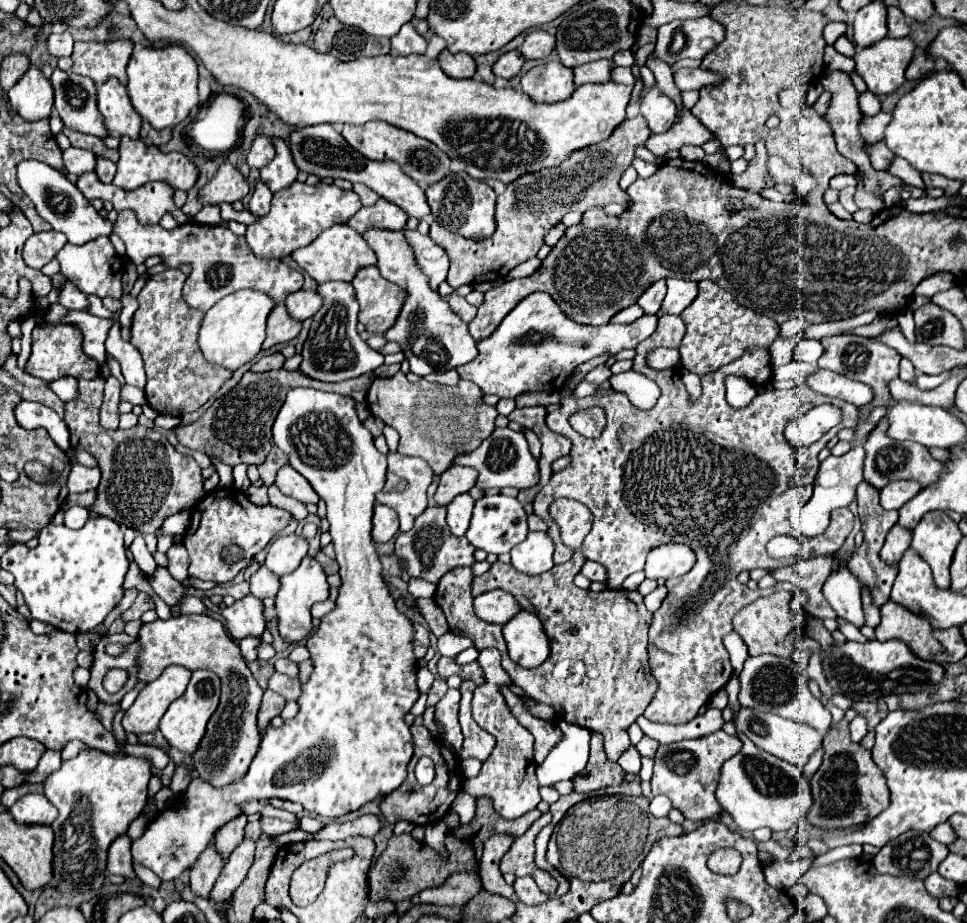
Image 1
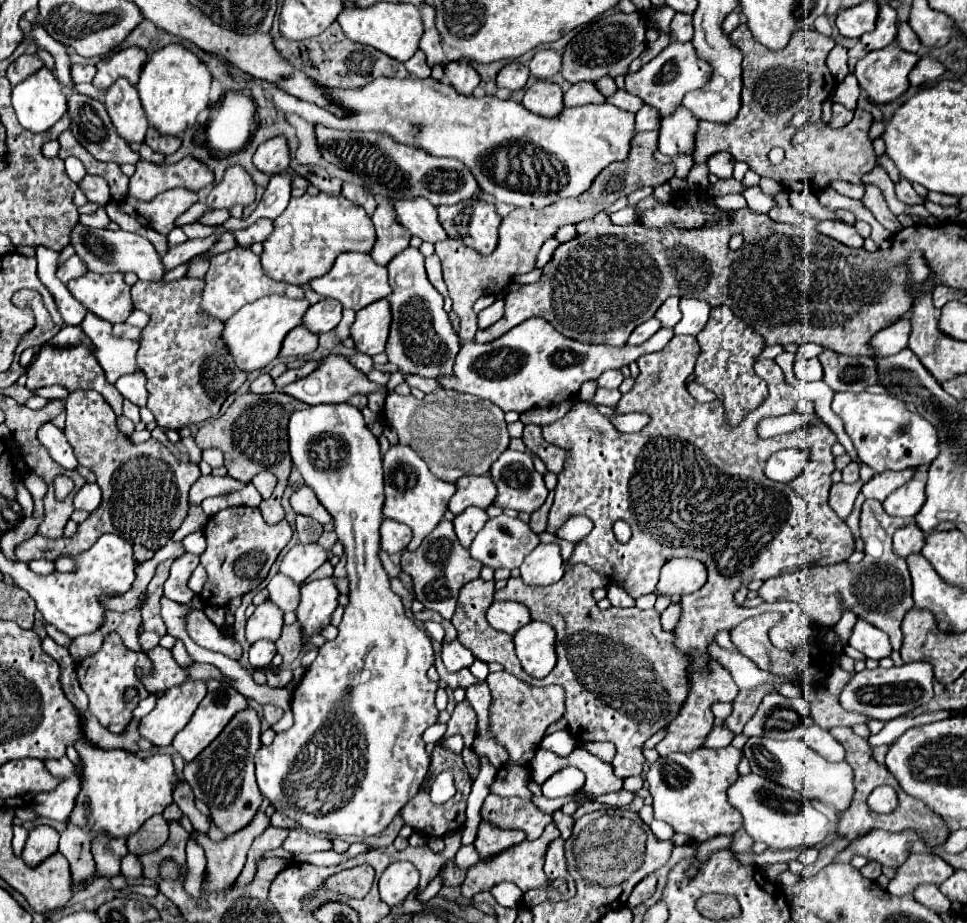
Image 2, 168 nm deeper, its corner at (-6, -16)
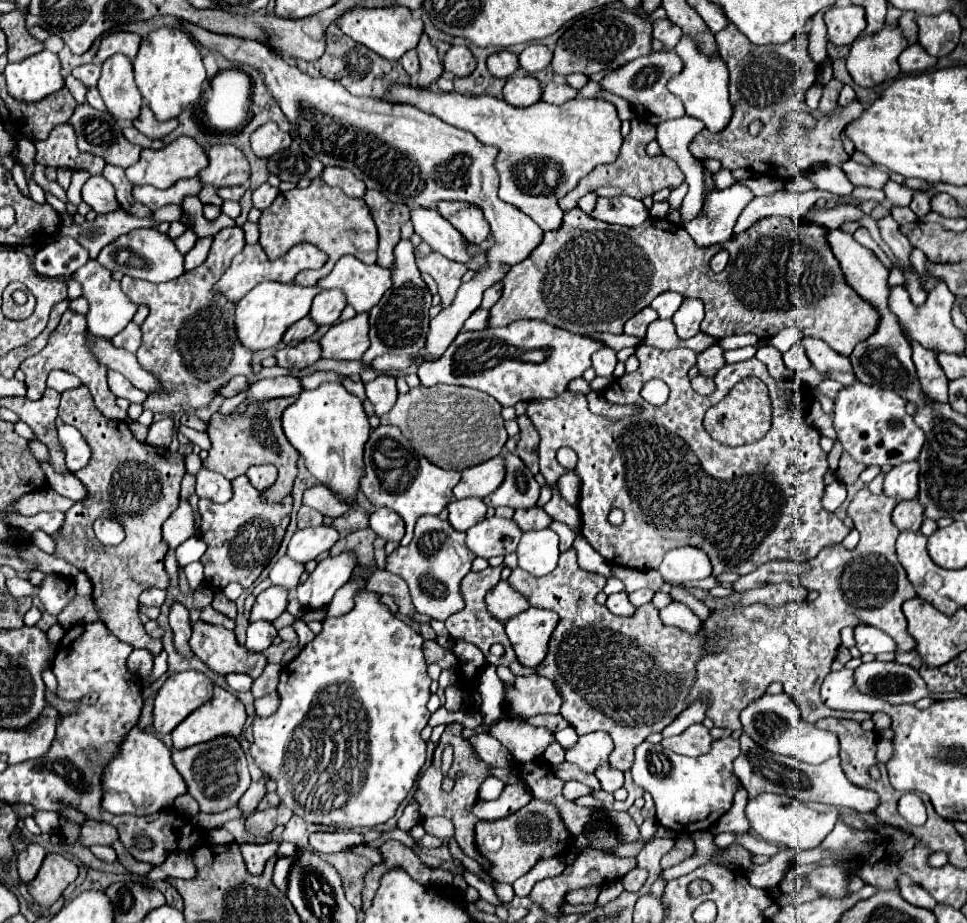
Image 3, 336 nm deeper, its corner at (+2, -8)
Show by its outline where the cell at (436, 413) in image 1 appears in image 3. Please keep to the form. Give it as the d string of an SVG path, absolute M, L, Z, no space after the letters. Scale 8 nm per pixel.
M417 386L409 394L399 394L395 406L381 416L383 424L401 428L411 446L445 470L465 470L501 454L507 442L501 406L485 392L463 386Z

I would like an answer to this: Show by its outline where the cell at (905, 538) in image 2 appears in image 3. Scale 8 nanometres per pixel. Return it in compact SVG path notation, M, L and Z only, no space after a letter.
M917 498L913 500L901 500L897 502L893 510L893 522L899 530L919 530L923 522L923 506L919 504Z

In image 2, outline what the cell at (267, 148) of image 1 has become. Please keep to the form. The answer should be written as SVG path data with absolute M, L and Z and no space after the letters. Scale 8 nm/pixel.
M283 136L271 138L267 142L263 142L255 156L253 156L253 164L259 172L263 174L279 174L281 170L289 168L289 148L287 148L287 140Z

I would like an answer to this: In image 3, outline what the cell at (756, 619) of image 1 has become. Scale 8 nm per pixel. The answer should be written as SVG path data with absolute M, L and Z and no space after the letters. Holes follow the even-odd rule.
M863 488L855 494L847 510L861 534L861 540L853 550L836 544L825 547L807 562L771 560L733 582L735 592L747 592L769 582L797 578L809 592L824 592L813 602L793 600L779 608L751 604L713 610L701 624L699 632L689 634L679 628L665 626L653 604L639 608L633 618L613 616L605 606L595 602L595 596L605 588L607 578L581 570L577 554L571 548L561 554L557 568L547 576L535 578L521 568L515 568L509 576L509 584L521 592L531 606L555 610L561 618L551 636L549 652L539 666L527 668L519 664L513 648L509 646L503 624L487 612L485 594L501 580L505 564L497 568L489 566L477 574L469 572L463 578L461 593L465 598L465 608L449 616L449 634L475 644L485 656L489 656L493 644L501 644L503 656L493 656L491 660L499 660L497 664L507 666L515 676L539 674L551 678L563 698L561 716L575 728L577 734L605 730L615 744L609 762L613 768L623 772L631 768L633 750L651 732L661 732L701 696L709 698L705 716L711 718L717 728L727 728L731 732L741 730L741 710L761 698L771 682L781 682L784 692L795 700L795 706L805 722L813 724L827 716L863 722L871 718L869 712L839 712L827 708L819 696L819 686L831 672L831 662L841 644L839 632L845 626L867 624L879 628L897 640L901 652L915 650L915 640L907 632L907 620L901 612L901 604L917 594L913 592L913 586L895 554L895 540L899 534L891 520L895 504L895 498L883 494L875 496ZM842 564L855 568L857 572L855 596L853 592L843 590L841 583L839 588L839 579L846 567Z

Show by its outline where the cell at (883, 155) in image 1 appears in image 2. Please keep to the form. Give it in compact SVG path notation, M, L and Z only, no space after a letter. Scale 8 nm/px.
M901 178L901 180L895 184L895 194L897 194L897 198L899 198L901 202L905 202L905 204L923 204L923 200L921 200L921 198L917 196L917 192L913 190L911 182L905 180L905 178Z

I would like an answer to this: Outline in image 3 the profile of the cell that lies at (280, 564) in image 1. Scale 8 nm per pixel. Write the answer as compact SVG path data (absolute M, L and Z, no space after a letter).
M309 526L303 530L297 530L289 542L287 556L299 562L315 560L319 554L327 552L335 542L339 540L339 532L333 526Z

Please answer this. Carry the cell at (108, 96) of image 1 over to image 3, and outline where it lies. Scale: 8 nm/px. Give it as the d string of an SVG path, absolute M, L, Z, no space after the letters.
M115 54L103 64L99 92L109 112L121 122L133 122L139 116L141 92L133 80L133 64L127 56Z

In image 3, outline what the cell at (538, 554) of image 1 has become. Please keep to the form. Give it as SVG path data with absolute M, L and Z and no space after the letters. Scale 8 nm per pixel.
M549 528L523 532L523 540L517 546L517 556L519 568L533 576L545 576L557 566L559 536Z

